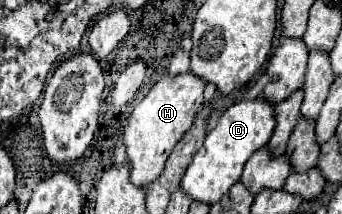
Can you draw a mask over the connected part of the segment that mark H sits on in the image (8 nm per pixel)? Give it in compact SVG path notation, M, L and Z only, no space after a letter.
M184 72L176 76L166 74L150 88L146 98L134 108L124 130L124 144L132 162L132 184L146 186L160 176L168 154L182 138L182 134L192 126L194 116L202 108L204 86L206 82L200 80L200 76L194 76L194 72Z

